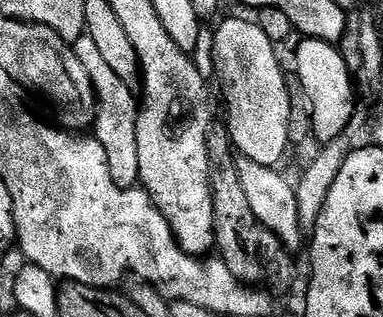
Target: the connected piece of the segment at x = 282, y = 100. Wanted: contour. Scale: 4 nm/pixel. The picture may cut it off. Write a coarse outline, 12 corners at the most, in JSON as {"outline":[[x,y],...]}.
{"outline":[[231,17],[213,67],[234,148],[278,166],[290,97],[276,46]]}

